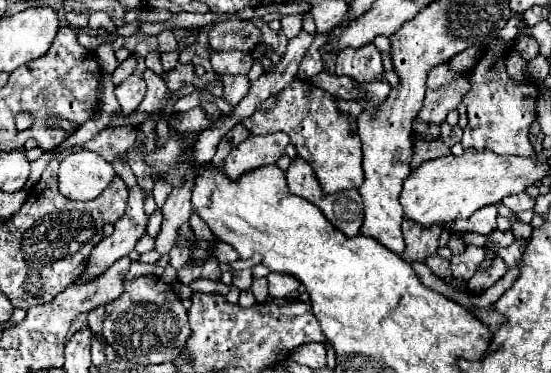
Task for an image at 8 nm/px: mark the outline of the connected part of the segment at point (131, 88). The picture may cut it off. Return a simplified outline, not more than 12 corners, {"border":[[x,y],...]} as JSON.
{"border":[[126,78],[114,94],[122,112],[132,114],[146,92],[144,78]]}

